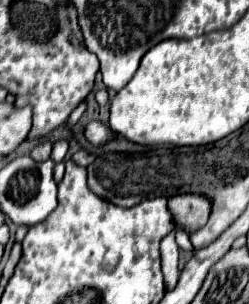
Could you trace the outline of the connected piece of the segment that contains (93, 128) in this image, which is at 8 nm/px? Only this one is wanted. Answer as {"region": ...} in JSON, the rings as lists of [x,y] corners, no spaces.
{"region":[[[94,120],[94,122],[90,122],[88,126],[86,126],[86,138],[92,142],[92,144],[104,144],[106,140],[110,140],[110,138],[114,138],[116,134],[108,128],[108,126],[104,126],[102,122],[98,122],[98,120]]]}

